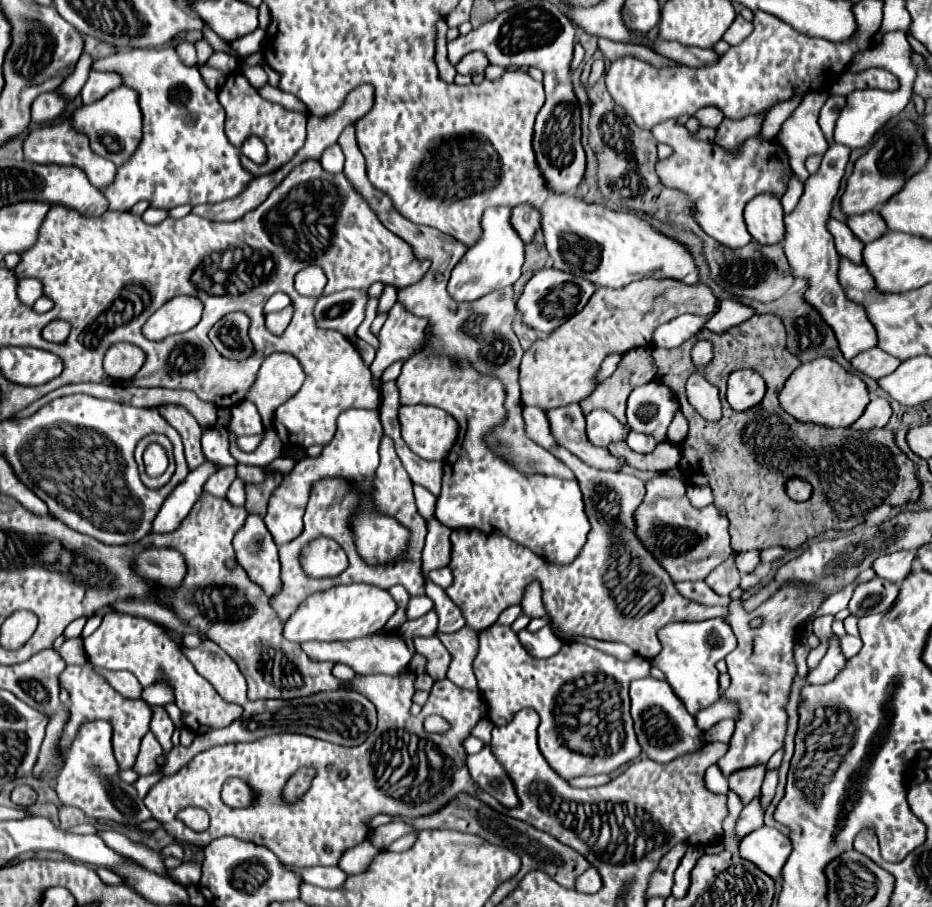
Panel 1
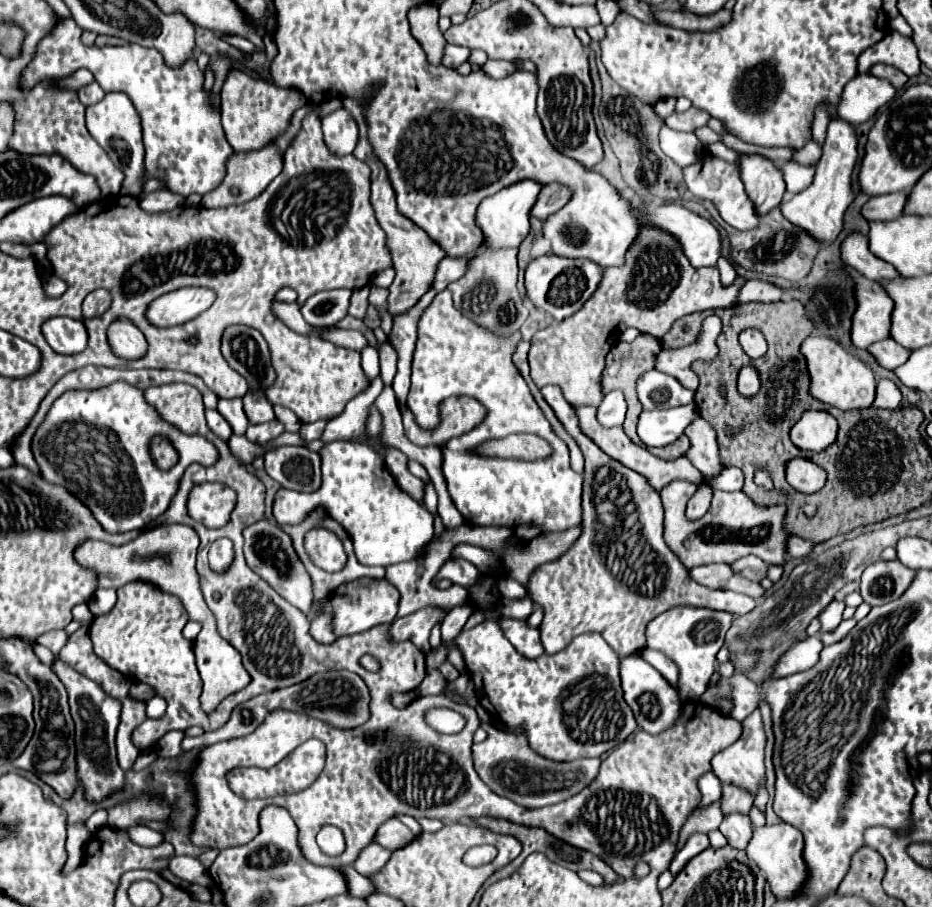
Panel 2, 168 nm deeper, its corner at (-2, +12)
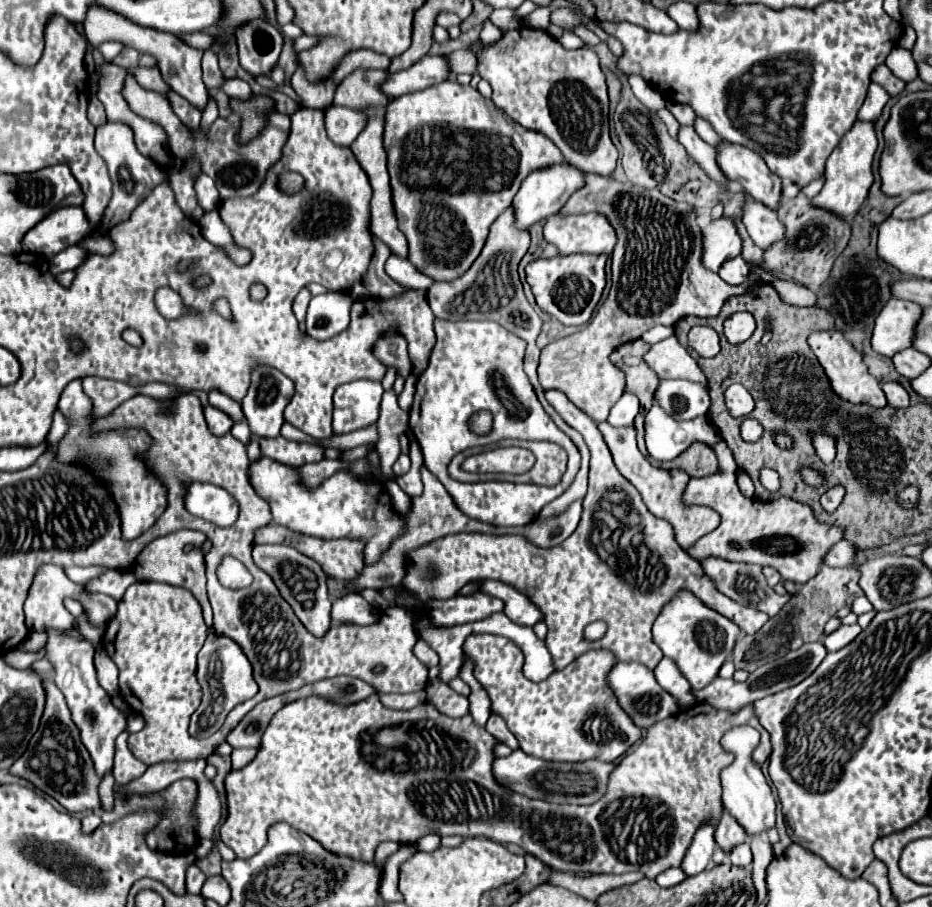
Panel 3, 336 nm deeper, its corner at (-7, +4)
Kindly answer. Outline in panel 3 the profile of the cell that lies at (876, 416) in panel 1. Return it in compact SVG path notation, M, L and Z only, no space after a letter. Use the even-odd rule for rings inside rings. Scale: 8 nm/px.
M894 381L882 383L882 389L884 389L884 393L888 397L888 403L892 407L908 407L910 405L910 395L900 383L894 383Z

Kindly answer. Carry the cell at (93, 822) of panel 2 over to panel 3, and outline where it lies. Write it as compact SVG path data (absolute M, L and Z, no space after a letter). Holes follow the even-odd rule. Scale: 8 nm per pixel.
M108 771L106 779L102 779L102 785L100 785L102 807L110 807L110 803L114 803L114 793L112 793L112 787L114 787L114 775L112 775L112 771Z

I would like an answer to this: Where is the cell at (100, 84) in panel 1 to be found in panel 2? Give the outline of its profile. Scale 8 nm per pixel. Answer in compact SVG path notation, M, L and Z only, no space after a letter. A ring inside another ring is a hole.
M97 81L81 87L77 93L79 93L79 101L81 101L85 107L87 107L87 105L93 105L93 103L97 103L97 101L101 101L101 99L105 97L105 91L101 89L101 85L99 85Z

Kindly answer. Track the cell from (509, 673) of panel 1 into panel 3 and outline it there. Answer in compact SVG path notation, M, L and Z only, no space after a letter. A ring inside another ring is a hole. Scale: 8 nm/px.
M468 635L464 653L474 663L474 677L492 699L492 709L504 717L520 741L520 749L544 761L616 761L632 747L642 731L618 707L606 689L606 671L616 663L608 651L588 651L550 679L532 683L522 672L524 656L516 643L498 635Z

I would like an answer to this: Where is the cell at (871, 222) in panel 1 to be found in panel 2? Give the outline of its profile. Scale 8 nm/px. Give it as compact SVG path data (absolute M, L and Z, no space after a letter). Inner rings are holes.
M907 191L905 193L889 193L889 195L871 197L861 207L861 215L867 221L891 221L891 219L897 219L903 213L905 199L907 199Z

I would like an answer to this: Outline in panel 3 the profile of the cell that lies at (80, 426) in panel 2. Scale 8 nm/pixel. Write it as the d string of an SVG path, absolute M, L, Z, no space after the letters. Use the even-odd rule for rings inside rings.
M74 379L64 389L58 409L72 421L72 429L58 443L58 459L62 459L64 463L76 461L88 465L88 469L106 483L114 501L118 503L124 539L140 537L144 531L148 531L154 525L154 519L158 519L158 515L162 515L162 511L166 509L166 489L144 467L140 457L142 451L150 447L150 439L146 439L146 431L116 431L102 435L88 433L92 417L90 417L90 399L82 391L82 379Z

